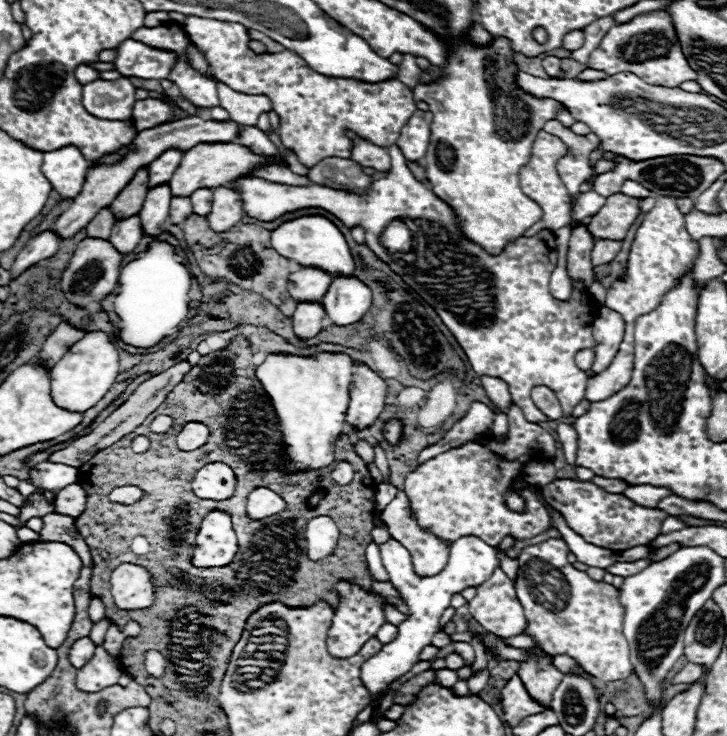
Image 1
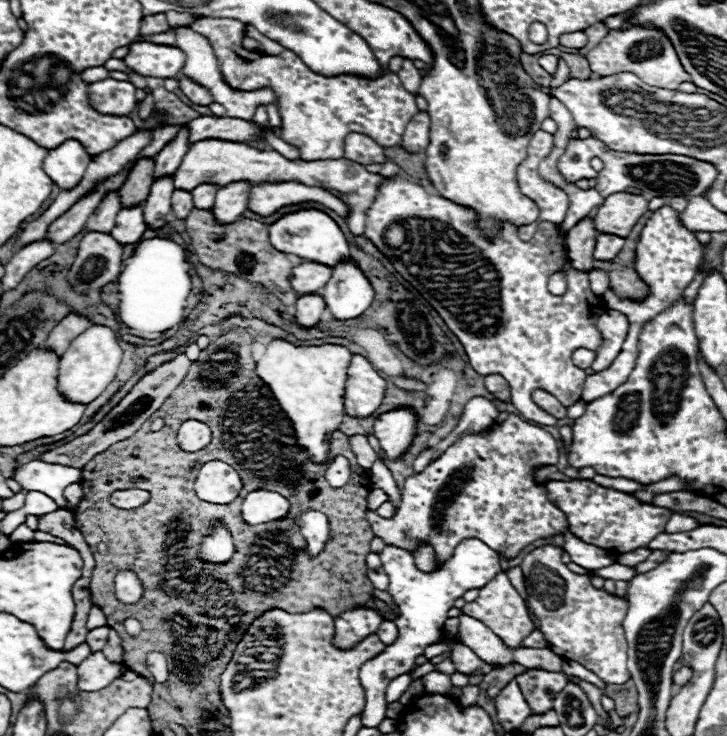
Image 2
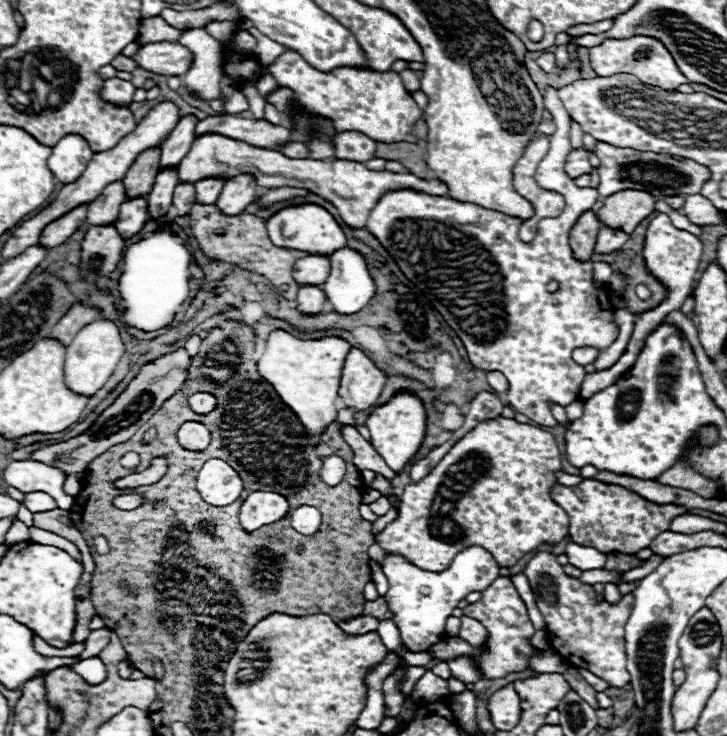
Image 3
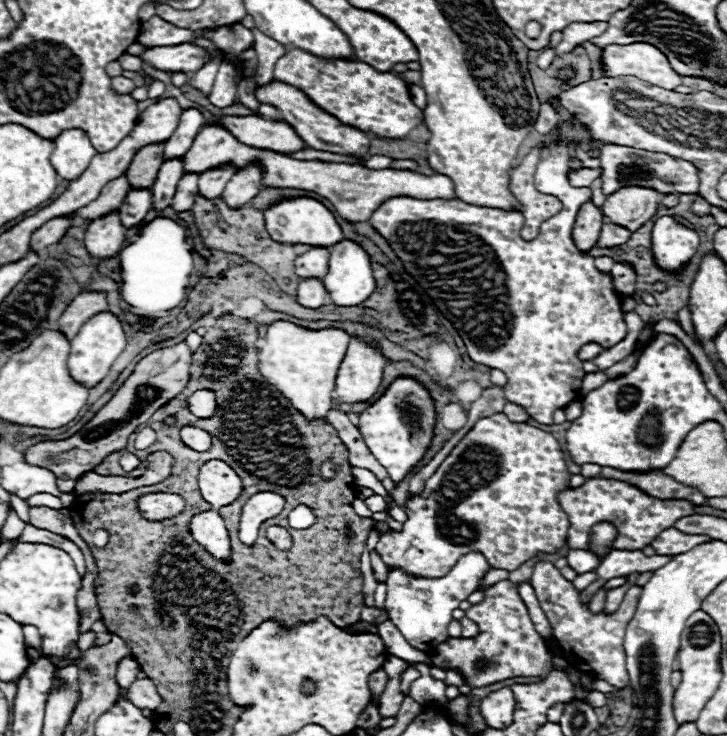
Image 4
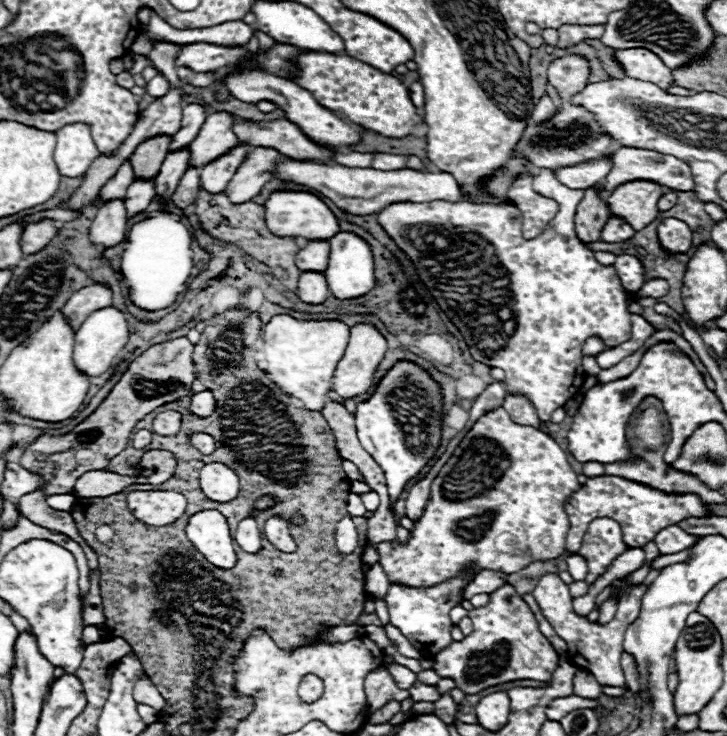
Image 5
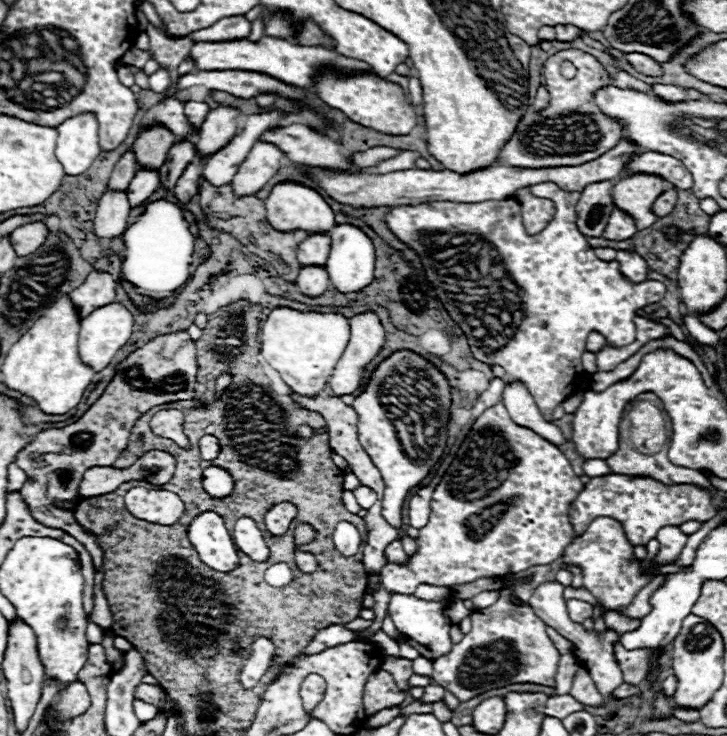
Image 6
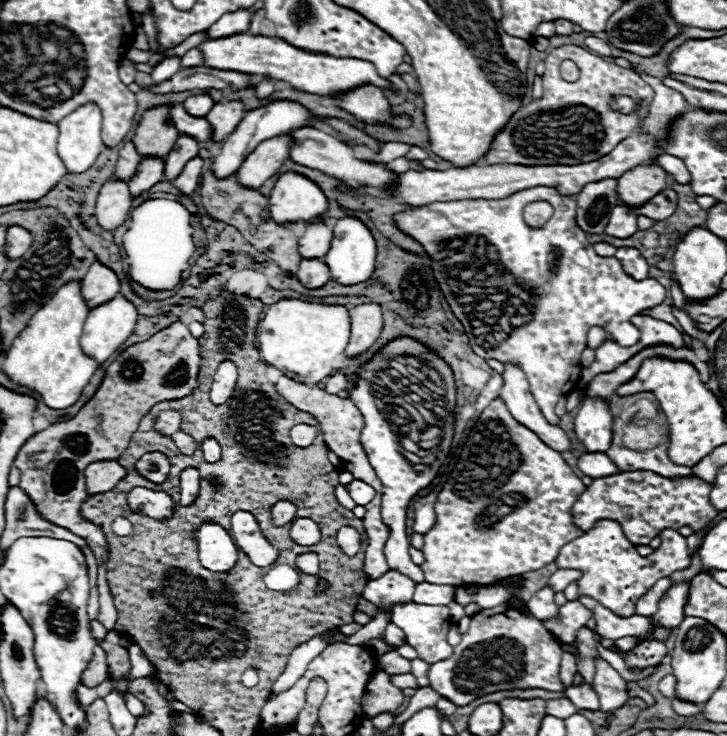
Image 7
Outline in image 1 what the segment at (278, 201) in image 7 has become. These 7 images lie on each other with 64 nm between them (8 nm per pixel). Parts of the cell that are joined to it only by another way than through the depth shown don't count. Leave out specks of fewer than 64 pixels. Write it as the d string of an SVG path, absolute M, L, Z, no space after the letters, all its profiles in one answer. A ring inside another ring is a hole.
M320 214L286 220L284 224L280 224L270 232L270 242L284 258L296 260L302 266L316 266L320 270L326 270L328 274L344 274L344 276L354 274L354 258L342 232L336 228L336 224L332 224L328 218Z

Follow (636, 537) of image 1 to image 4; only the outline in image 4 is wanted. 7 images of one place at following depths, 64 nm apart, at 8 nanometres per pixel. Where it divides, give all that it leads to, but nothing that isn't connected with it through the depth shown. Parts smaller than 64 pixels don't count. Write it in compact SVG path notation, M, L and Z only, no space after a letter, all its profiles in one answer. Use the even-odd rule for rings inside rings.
M588 478L582 486L560 492L560 506L570 518L566 546L572 550L588 548L588 530L598 522L612 522L618 530L616 550L642 550L666 528L674 526L676 518L684 518L696 510L690 500L660 500L644 490L614 478Z

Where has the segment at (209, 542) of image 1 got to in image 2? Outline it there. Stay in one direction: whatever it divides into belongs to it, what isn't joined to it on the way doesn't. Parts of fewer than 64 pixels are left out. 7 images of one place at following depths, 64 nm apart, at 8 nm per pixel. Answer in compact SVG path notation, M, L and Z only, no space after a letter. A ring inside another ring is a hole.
M216 528L214 534L210 534L204 544L202 544L202 560L210 560L210 562L226 562L230 560L230 556L234 554L234 546L232 546L232 538L226 532L226 528Z

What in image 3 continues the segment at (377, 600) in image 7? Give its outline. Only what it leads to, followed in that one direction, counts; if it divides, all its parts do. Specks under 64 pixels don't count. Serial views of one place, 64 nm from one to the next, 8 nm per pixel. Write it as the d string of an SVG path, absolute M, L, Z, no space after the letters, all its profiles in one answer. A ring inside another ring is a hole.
M502 416L484 420L460 438L422 482L406 486L398 518L376 536L376 544L386 554L400 554L428 572L446 570L452 558L468 546L484 546L500 568L514 566L540 544L558 544L568 536L568 514L550 496L552 486L558 484L558 470L562 470L560 448L550 432Z

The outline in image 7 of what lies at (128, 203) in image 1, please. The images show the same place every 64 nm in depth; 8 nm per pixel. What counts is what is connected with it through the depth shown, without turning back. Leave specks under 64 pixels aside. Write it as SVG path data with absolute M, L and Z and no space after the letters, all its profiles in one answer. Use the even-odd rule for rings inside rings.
M170 104L148 108L134 134L140 156L166 156L178 140L178 130L170 122Z

